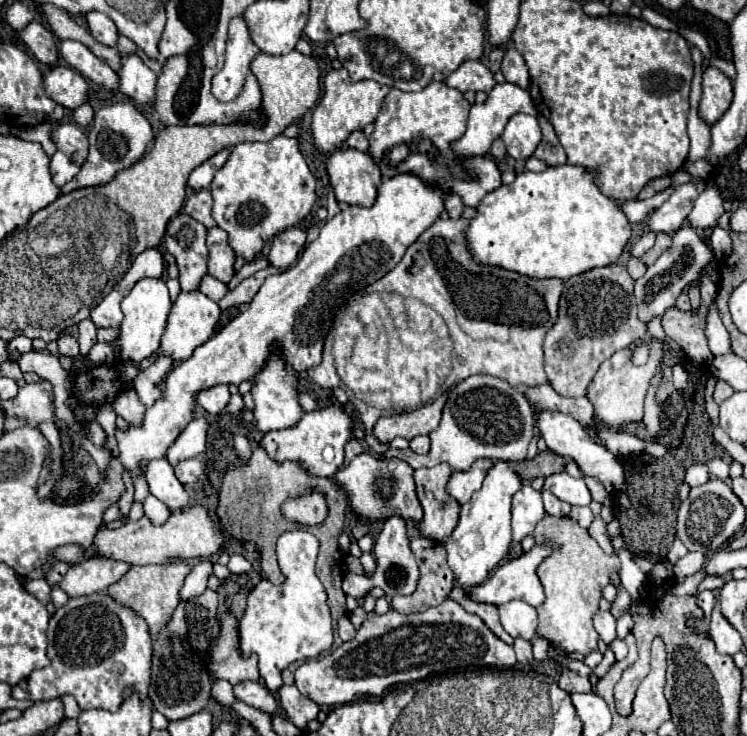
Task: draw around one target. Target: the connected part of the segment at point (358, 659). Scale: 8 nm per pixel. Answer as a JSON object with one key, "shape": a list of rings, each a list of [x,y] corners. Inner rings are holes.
{"shape":[[[447,599],[445,603],[431,607],[429,611],[417,613],[417,615],[401,615],[397,611],[389,611],[385,615],[369,613],[363,627],[357,631],[355,639],[343,643],[339,649],[319,655],[315,659],[305,661],[297,671],[295,671],[295,687],[315,701],[317,705],[343,705],[343,703],[353,703],[353,701],[363,701],[367,697],[379,697],[383,695],[391,685],[395,683],[409,683],[409,681],[419,681],[425,679],[433,673],[443,673],[451,669],[463,669],[463,667],[513,667],[517,663],[515,651],[511,645],[503,643],[497,639],[477,615],[469,615],[459,603]]]}

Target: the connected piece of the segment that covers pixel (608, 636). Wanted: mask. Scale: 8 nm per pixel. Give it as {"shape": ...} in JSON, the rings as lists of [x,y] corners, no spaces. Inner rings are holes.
{"shape":[[[599,611],[599,613],[595,615],[593,623],[595,623],[595,629],[597,629],[599,637],[601,637],[607,645],[617,637],[617,633],[615,633],[615,623],[617,623],[617,619],[615,619],[609,611]]]}

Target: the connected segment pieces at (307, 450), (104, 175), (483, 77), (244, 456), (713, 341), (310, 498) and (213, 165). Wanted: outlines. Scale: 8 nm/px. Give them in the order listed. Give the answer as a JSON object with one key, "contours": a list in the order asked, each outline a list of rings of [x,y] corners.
{"contours":[[[[329,405],[319,411],[305,413],[297,427],[265,433],[259,439],[259,447],[263,447],[267,455],[277,463],[293,461],[313,477],[333,477],[333,473],[343,465],[343,447],[351,439],[351,423],[351,415],[347,415],[341,405]]],[[[119,101],[101,107],[95,113],[93,129],[89,131],[89,157],[81,165],[81,171],[69,183],[65,183],[65,187],[61,187],[61,193],[71,193],[77,187],[109,183],[119,171],[129,169],[139,159],[143,159],[151,139],[153,139],[153,129],[147,117],[131,101]]],[[[463,61],[459,69],[453,71],[451,77],[447,77],[443,83],[453,89],[459,89],[461,93],[465,91],[487,91],[489,93],[495,85],[495,79],[481,61]]],[[[235,435],[233,437],[233,447],[235,447],[235,453],[241,457],[241,461],[249,461],[251,459],[251,443],[245,435]]],[[[715,299],[709,305],[707,317],[705,317],[705,337],[709,341],[709,349],[713,351],[713,355],[723,355],[723,353],[731,353],[731,343],[729,343],[729,333],[725,329],[725,325],[721,323],[721,317],[717,313],[717,305]]],[[[309,493],[303,497],[287,499],[281,511],[287,519],[293,519],[297,523],[319,525],[319,523],[323,523],[323,519],[327,515],[327,503],[325,503],[323,495]]],[[[223,149],[223,151],[219,151],[217,155],[213,155],[211,159],[207,159],[205,163],[201,163],[201,165],[189,175],[187,185],[189,185],[191,189],[195,189],[195,191],[209,189],[215,171],[219,171],[219,169],[225,165],[225,159],[229,157],[229,151],[231,151],[231,149]]]]}

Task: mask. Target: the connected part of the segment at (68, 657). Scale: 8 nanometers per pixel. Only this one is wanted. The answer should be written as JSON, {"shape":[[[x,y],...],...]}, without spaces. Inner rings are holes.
{"shape":[[[97,593],[87,597],[69,599],[69,603],[55,611],[55,615],[49,621],[49,647],[47,657],[51,659],[51,665],[45,669],[37,669],[29,675],[29,697],[31,701],[49,701],[49,699],[61,699],[65,695],[75,697],[79,707],[85,709],[105,709],[105,711],[117,711],[117,707],[133,693],[147,693],[149,687],[149,675],[151,675],[151,635],[147,623],[133,615],[127,607],[121,607],[119,603],[113,603],[109,595]]]}

